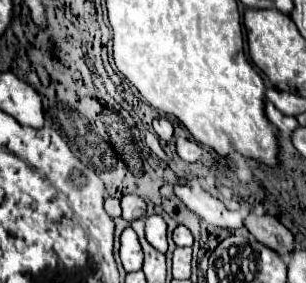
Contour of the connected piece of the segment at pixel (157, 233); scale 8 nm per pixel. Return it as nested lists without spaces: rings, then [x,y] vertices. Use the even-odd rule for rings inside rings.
[[[161,216],[145,218],[145,238],[155,250],[159,250],[163,254],[167,252],[167,224]]]

